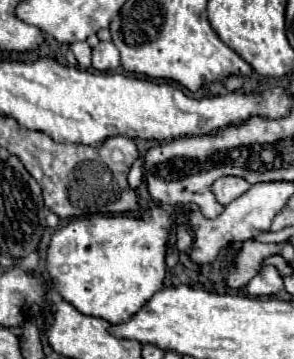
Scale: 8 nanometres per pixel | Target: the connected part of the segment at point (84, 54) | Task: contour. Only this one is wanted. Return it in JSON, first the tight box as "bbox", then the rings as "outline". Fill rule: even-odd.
{"bbox":[70,41,92,69],"outline":[[[78,41],[78,43],[72,43],[70,49],[72,49],[72,53],[74,53],[74,57],[76,57],[78,65],[80,65],[80,69],[90,69],[90,51],[92,51],[90,45],[84,43],[84,41]]]}

